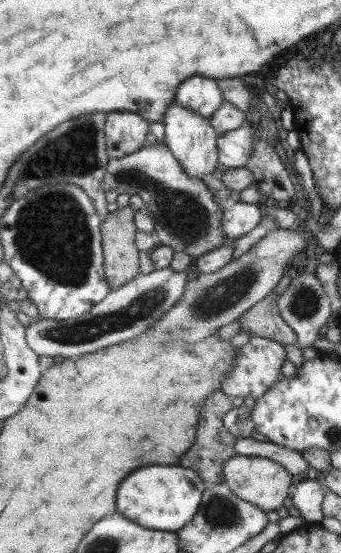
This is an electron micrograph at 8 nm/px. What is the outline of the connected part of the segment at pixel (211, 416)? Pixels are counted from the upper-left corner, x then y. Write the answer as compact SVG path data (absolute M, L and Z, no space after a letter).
M216 389L212 398L206 398L204 414L200 414L200 430L196 430L196 442L192 444L192 450L188 450L188 454L184 454L184 458L180 458L180 462L182 462L180 466L188 466L188 468L196 470L202 477L203 483L209 486L224 483L223 465L229 458L237 455L235 451L236 436L232 436L232 433L223 425L224 413L232 407L231 402L220 389Z

